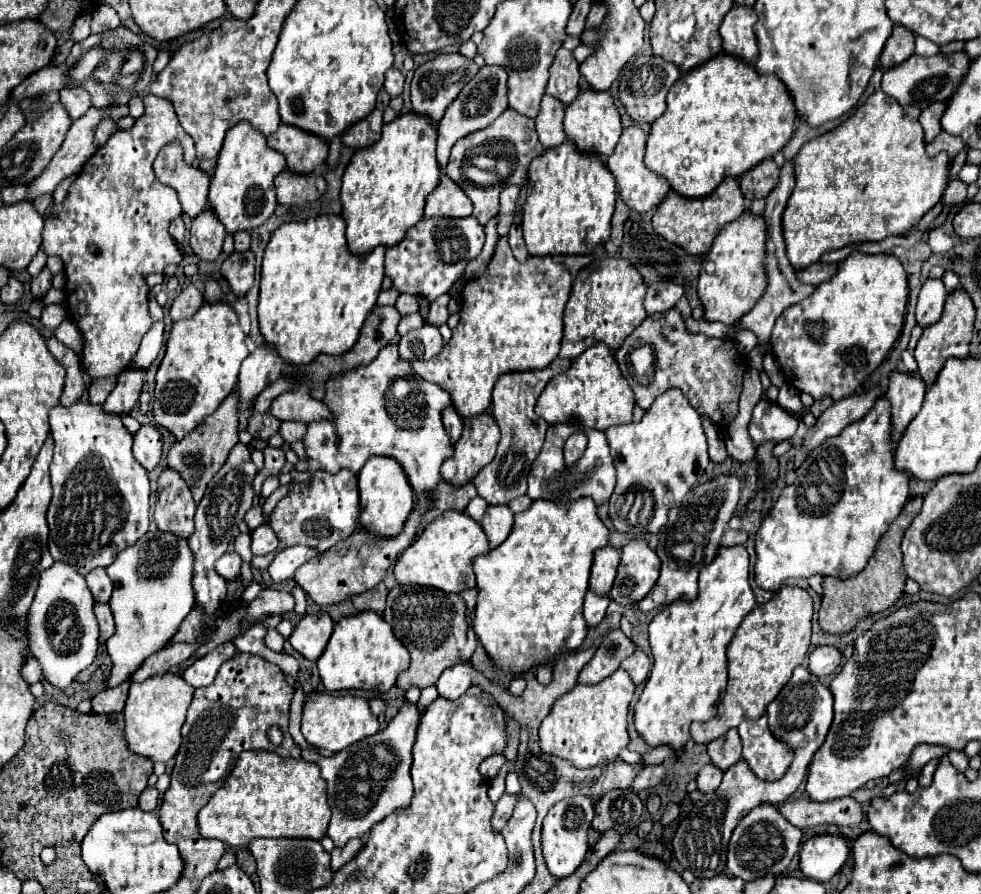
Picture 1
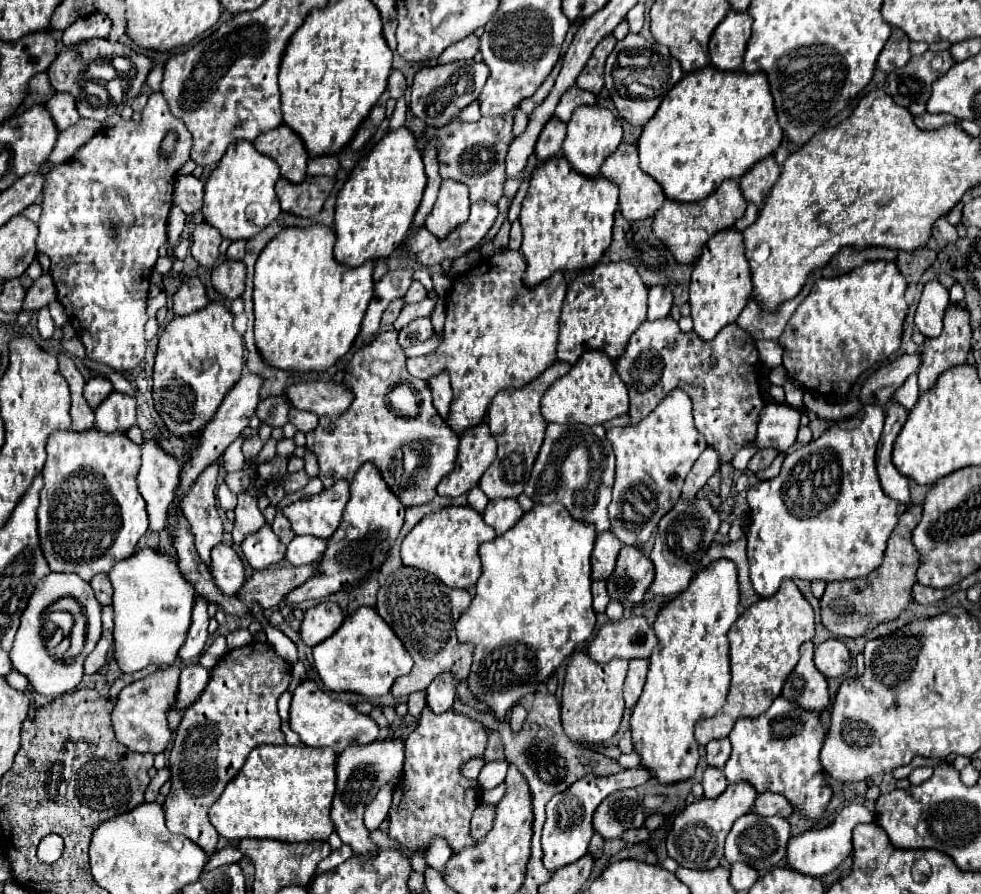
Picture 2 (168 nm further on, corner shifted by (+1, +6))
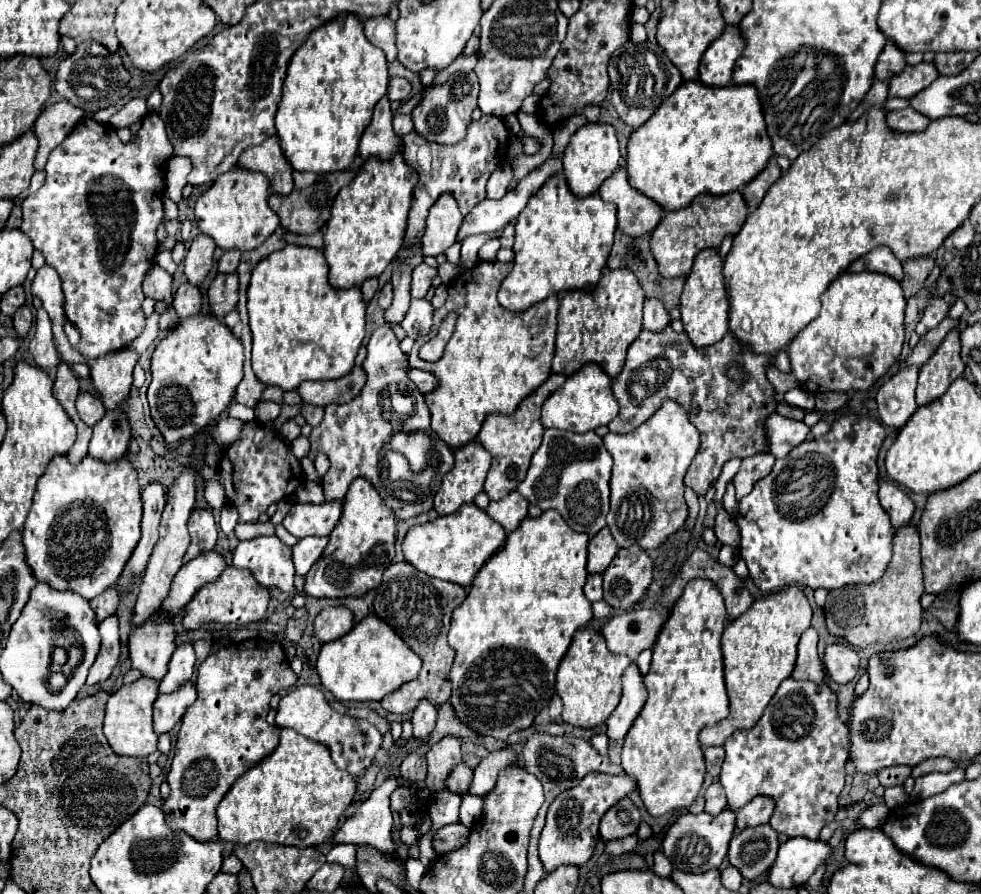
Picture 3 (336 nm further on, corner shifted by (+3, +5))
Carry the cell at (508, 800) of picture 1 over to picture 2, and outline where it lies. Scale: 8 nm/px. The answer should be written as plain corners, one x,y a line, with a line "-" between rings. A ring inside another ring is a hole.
480,805
478,811
474,811
474,819
470,823
470,833
474,833
474,839
482,839
492,831
494,813
496,805

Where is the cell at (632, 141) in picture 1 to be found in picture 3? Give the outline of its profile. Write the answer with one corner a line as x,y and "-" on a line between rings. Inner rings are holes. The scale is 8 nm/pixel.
618,168
606,180
598,194
602,200
616,204
618,230
626,236
638,238
642,234
650,234
662,220
664,210
628,184
628,174
624,168

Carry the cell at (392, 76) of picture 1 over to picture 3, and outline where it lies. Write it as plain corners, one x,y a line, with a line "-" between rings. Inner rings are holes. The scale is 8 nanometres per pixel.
390,78
388,98
390,98
390,102
394,102
394,100
402,102
402,100
408,98
410,90
412,90
412,84
408,80
404,80
404,78

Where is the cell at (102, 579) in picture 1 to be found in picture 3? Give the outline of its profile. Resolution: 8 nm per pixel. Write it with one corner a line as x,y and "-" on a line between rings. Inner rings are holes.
108,588
108,592
104,592
102,596
96,596
96,600
90,600
90,606
96,612
96,622
102,622
104,618
116,614
116,608
118,608
116,588

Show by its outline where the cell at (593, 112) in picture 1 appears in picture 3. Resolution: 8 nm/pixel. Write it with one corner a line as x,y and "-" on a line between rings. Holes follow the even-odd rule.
584,124
580,130
574,132
570,138
570,144
566,146
564,154
564,176
568,182
568,188
574,196
584,198
590,194
596,194
602,182
616,172
620,166
620,150
618,150
618,138
612,126
608,124

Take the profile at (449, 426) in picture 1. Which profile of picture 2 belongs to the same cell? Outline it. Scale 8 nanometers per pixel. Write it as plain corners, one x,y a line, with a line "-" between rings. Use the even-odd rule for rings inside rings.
438,375
434,379
428,379
432,387
432,397
434,397
434,407
442,415
442,419
448,417
450,411
450,401
452,401
452,391
450,391
450,381
446,375

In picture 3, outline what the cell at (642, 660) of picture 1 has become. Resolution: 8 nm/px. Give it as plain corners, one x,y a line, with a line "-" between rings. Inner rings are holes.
630,664
628,670
624,672
622,686
624,686
622,700
616,706
616,710
610,714
610,718
606,720
606,736
610,740
624,738
628,734
632,722
640,714
642,706
646,704
644,680
642,680
642,674
638,672
636,664

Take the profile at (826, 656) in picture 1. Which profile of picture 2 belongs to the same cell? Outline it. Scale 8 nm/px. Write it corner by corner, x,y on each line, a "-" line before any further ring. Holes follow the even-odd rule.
828,639
816,647
814,663
824,677
838,677
850,669
852,655
840,639

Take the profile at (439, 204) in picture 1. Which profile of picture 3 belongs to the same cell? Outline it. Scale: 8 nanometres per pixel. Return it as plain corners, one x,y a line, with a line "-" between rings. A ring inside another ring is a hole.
440,196
428,214
426,234
422,242
424,256
438,256
446,252
456,242
460,224
462,214
456,208
456,200
452,200
452,196

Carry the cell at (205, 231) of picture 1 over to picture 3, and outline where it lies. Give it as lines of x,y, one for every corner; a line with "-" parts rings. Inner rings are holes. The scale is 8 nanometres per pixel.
200,234
190,250
186,252
184,258
184,276
188,278
190,284
198,286
204,282
204,278
208,276
210,268
212,268
212,254
216,250
216,244
212,244
212,238

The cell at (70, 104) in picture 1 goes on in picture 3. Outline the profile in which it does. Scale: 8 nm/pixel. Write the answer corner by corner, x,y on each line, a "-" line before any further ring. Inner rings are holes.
58,102
52,104
48,108
44,108
44,112
38,116
36,124
34,124
34,132
38,138
38,152
36,152
36,160
34,160
34,168
42,170
50,150
60,144
60,140
64,140
64,136
68,136
68,132
72,132
76,128
76,124
82,120
84,110
72,106
70,102

